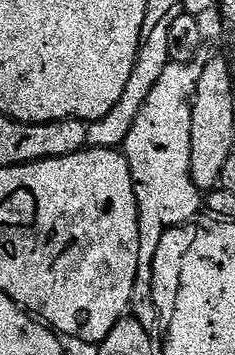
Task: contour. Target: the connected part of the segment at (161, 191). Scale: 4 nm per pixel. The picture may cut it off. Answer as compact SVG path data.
M171 60L139 115L129 129L128 138L122 144L123 155L129 160L129 172L133 172L133 184L137 192L141 249L138 257L137 281L131 297L131 316L148 331L160 325L160 314L152 295L154 253L161 236L175 226L192 221L201 210L201 191L191 179L189 156L191 155L191 104L197 92L197 80L201 80L204 68L199 60Z

